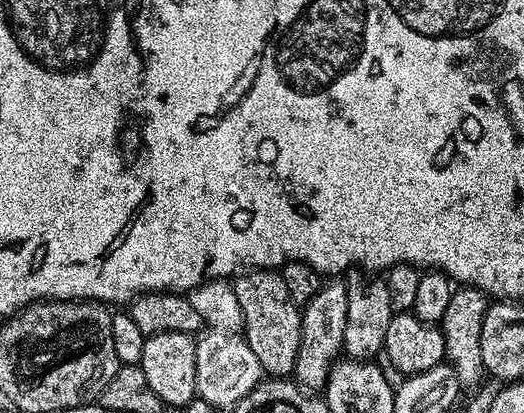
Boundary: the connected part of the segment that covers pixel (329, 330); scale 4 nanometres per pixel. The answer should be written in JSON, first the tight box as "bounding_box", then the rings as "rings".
{"bounding_box":[292,281,348,393],"rings":[[[326,281],[301,308],[300,349],[296,349],[296,365],[292,376],[299,387],[318,393],[323,390],[330,370],[344,351],[344,325],[348,325],[348,293],[345,282]]]}

